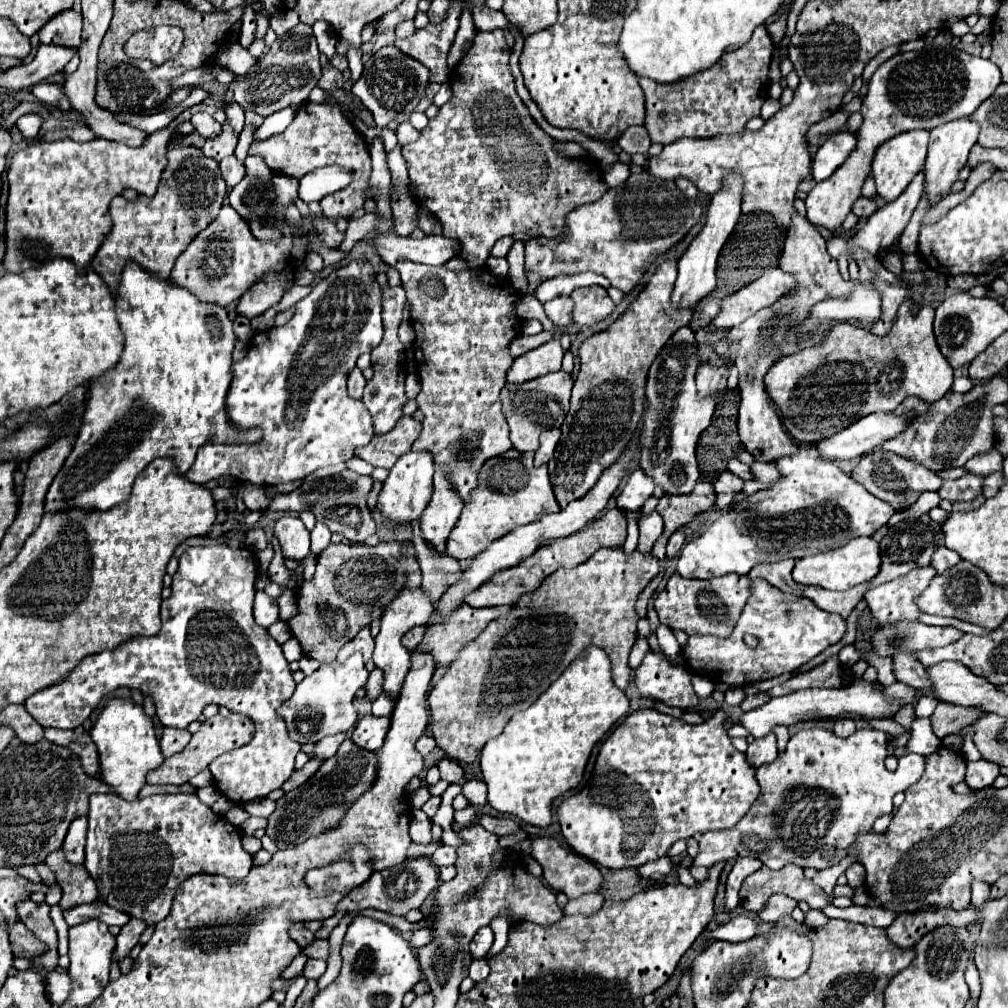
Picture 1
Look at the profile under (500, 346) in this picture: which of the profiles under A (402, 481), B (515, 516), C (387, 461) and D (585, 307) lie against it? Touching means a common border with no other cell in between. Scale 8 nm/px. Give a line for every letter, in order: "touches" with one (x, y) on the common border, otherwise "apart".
A: touches (429, 453)
B: touches (479, 472)
C: touches (418, 437)
D: apart

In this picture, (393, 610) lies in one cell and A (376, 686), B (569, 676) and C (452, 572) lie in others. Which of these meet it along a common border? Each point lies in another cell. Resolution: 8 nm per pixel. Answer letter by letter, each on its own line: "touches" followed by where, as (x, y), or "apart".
A: touches (382, 678)
B: apart
C: touches (427, 595)

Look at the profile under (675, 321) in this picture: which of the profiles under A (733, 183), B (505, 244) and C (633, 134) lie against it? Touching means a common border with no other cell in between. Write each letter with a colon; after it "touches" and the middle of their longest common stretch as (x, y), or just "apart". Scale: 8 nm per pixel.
A: touches (672, 291)
B: apart
C: apart

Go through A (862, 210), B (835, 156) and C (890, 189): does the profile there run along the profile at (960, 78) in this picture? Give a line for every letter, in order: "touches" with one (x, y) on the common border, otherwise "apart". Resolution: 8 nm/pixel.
A: touches (854, 203)
B: touches (842, 163)
C: touches (890, 139)

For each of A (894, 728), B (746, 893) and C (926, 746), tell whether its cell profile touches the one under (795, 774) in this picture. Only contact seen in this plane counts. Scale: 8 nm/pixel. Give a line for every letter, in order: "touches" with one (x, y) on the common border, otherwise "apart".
A: touches (880, 730)
B: touches (784, 866)
C: touches (917, 753)

